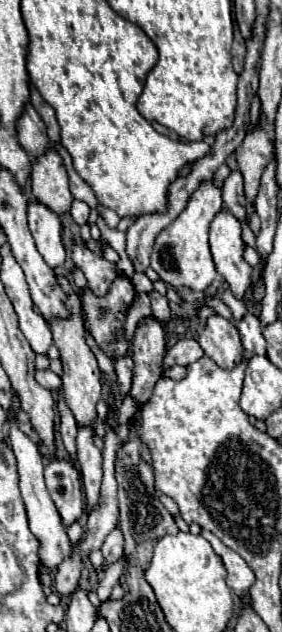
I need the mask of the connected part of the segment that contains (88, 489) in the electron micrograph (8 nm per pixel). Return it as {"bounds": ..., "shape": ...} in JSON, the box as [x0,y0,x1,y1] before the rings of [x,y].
{"bounds":[77,426,101,512],"shape":[[[87,426],[79,428],[77,434],[77,450],[79,450],[79,470],[83,478],[83,492],[87,500],[87,512],[95,508],[99,500],[99,488],[101,488],[101,450],[93,444],[93,430]]]}

